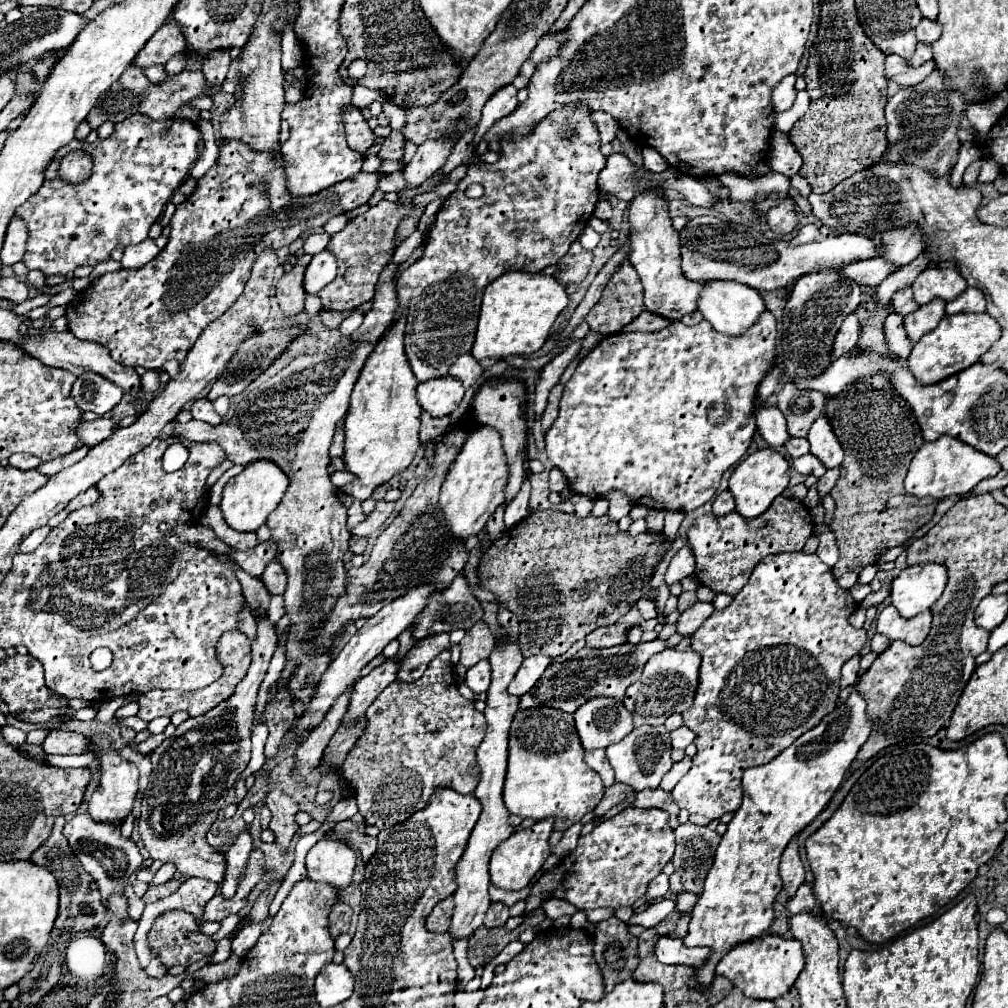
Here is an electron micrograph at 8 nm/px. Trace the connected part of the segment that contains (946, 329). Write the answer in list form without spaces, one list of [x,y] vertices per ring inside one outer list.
[[[989,314],[945,316],[935,330],[925,334],[913,346],[911,356],[907,358],[907,366],[919,384],[935,384],[979,362],[981,354],[985,354],[999,340],[999,336],[1001,336],[1001,328]]]

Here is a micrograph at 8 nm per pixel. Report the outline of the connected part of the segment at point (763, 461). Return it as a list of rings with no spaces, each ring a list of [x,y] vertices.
[[[765,448],[765,450],[757,450],[755,454],[747,456],[731,474],[729,478],[729,492],[735,498],[737,504],[737,512],[745,518],[755,518],[759,514],[763,514],[769,504],[773,502],[773,498],[777,498],[789,484],[789,464],[787,460],[773,448]]]

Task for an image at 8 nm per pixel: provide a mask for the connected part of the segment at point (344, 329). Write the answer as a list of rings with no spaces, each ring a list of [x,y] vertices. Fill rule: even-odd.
[[[351,312],[347,318],[345,318],[345,322],[341,324],[341,336],[349,336],[359,324],[363,322],[363,314],[361,312]]]

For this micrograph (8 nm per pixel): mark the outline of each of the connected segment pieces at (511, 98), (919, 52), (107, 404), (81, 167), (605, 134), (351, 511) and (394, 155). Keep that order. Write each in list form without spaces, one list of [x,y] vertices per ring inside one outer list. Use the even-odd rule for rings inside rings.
[[[510,84],[503,86],[503,90],[497,90],[497,92],[493,94],[493,98],[487,100],[487,106],[483,108],[483,118],[479,120],[479,126],[477,126],[475,146],[479,144],[479,138],[485,134],[485,130],[487,130],[493,122],[497,122],[497,120],[509,116],[509,114],[517,108],[519,105],[517,92],[517,88]]]
[[[917,44],[917,50],[915,50],[915,54],[913,54],[913,58],[909,60],[909,64],[911,66],[921,66],[921,64],[925,64],[927,60],[931,60],[933,58],[933,54],[931,54],[931,46],[927,46],[927,44]]]
[[[83,372],[81,376],[77,376],[73,384],[71,398],[83,412],[91,410],[101,416],[109,412],[123,398],[123,392],[103,376],[95,372]]]
[[[71,152],[61,160],[59,178],[63,178],[63,182],[67,184],[79,184],[91,176],[91,166],[91,156],[87,156],[85,152]]]
[[[591,112],[591,118],[595,118],[597,130],[601,134],[601,144],[609,144],[617,132],[615,118],[611,118],[611,114],[607,114],[607,112]]]
[[[355,499],[351,507],[347,510],[346,526],[348,530],[352,530],[367,518],[367,515],[363,514],[361,510],[361,503],[362,501]]]
[[[393,130],[393,132],[383,140],[381,150],[379,150],[377,156],[379,156],[381,160],[401,160],[401,158],[403,158],[403,142],[405,142],[403,134],[397,132],[397,130]]]

